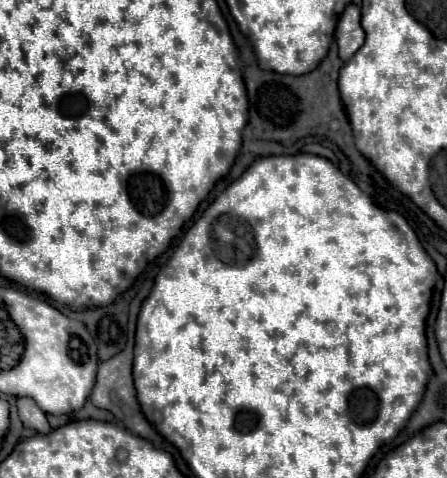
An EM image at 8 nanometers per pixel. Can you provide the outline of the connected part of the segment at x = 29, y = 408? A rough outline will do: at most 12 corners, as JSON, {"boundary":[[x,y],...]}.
{"boundary":[[18,398],[20,420],[40,434],[52,430],[46,414],[30,398]]}

